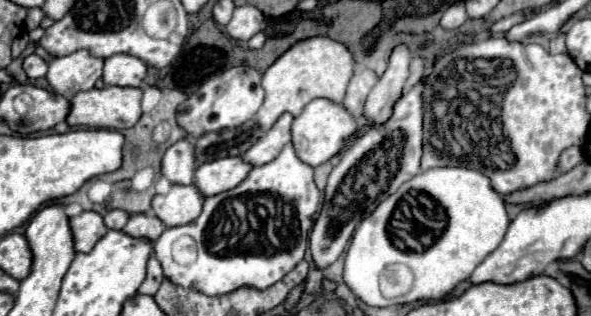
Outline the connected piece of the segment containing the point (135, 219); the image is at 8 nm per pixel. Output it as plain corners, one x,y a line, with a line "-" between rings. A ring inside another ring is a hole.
135,213
129,217
127,225
123,227
123,231
131,237
147,237
151,241
157,241
159,235
165,231
167,227
161,223
161,219
157,219
151,213

